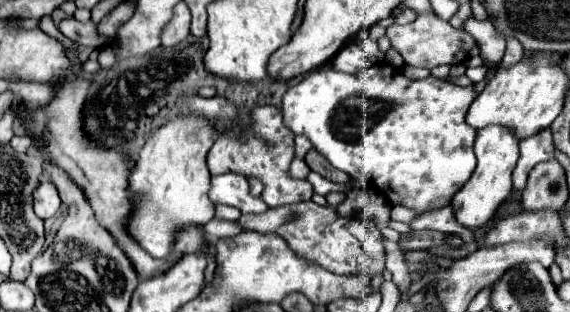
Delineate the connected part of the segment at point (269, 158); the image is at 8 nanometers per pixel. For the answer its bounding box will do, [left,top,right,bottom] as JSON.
[208,106,314,206]

